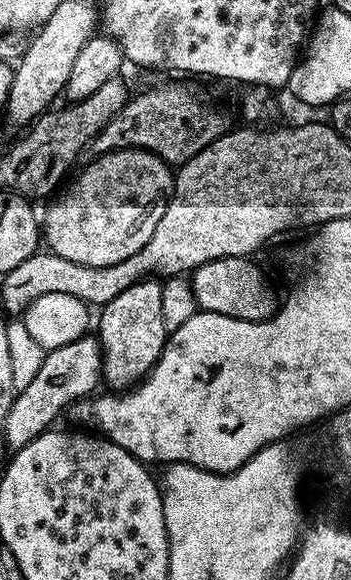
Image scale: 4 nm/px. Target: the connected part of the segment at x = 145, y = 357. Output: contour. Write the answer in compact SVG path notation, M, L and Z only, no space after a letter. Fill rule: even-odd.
M148 279L139 281L133 287L129 287L117 295L108 305L102 306L97 313L97 327L99 333L97 340L103 348L103 375L102 380L107 381L112 390L127 391L139 384L150 373L151 368L157 363L163 349L167 345L169 330L165 327L165 315L161 311L162 284L158 280Z

